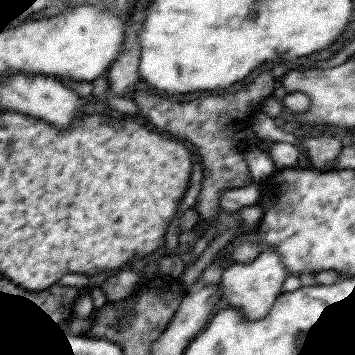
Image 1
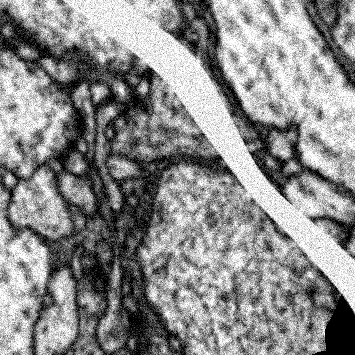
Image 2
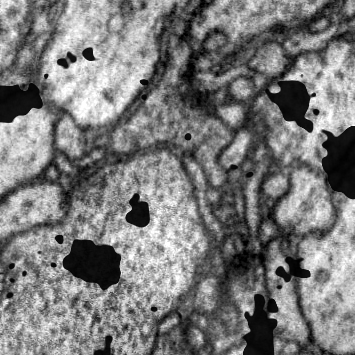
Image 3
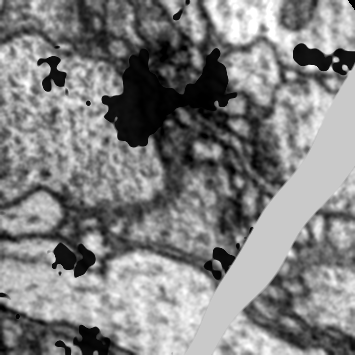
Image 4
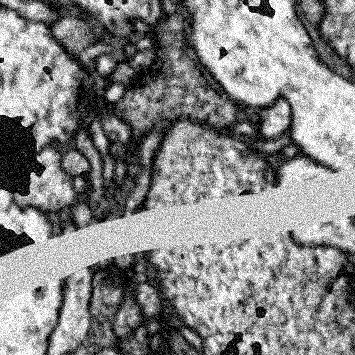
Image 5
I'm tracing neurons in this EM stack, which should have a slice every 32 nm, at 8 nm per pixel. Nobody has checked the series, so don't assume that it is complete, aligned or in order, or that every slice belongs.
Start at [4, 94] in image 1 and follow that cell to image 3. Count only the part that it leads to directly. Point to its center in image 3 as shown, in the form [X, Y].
[41, 204]

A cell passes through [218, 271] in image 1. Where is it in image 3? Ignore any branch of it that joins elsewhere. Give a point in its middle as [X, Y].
[267, 230]

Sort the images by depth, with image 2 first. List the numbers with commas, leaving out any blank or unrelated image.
2, 4, 5, 3, 1

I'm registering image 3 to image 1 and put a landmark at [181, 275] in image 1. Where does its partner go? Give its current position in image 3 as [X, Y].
[245, 247]

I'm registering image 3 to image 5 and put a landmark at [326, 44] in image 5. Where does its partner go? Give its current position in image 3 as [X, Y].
[24, 57]

